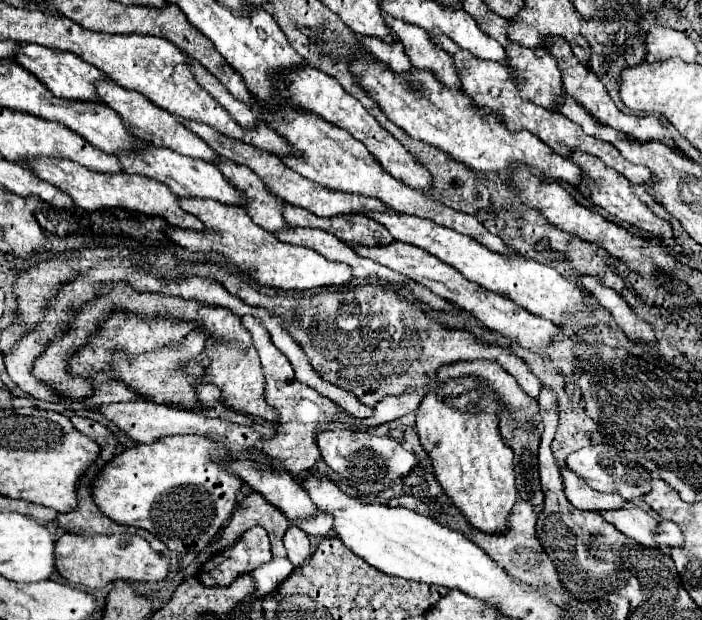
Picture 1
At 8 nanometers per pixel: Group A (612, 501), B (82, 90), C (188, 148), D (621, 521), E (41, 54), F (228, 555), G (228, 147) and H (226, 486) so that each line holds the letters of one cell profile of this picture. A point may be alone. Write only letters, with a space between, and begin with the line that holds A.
A
B E
C
D
F
G
H

